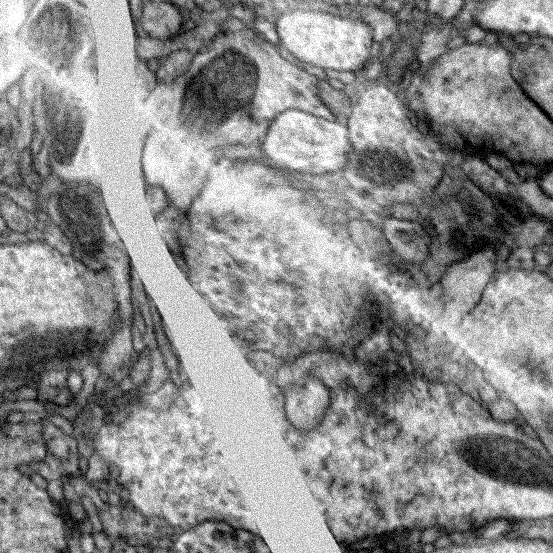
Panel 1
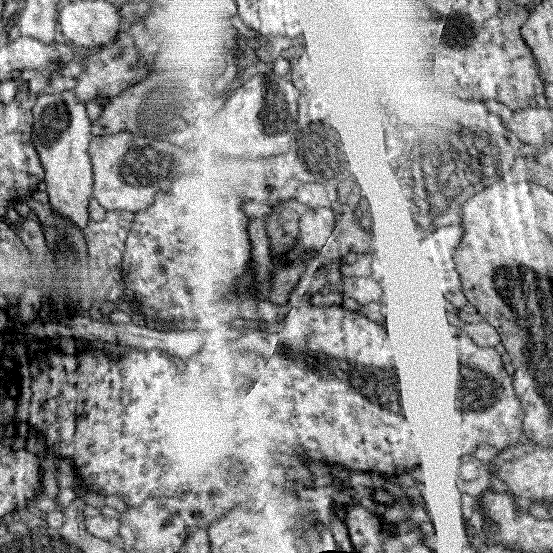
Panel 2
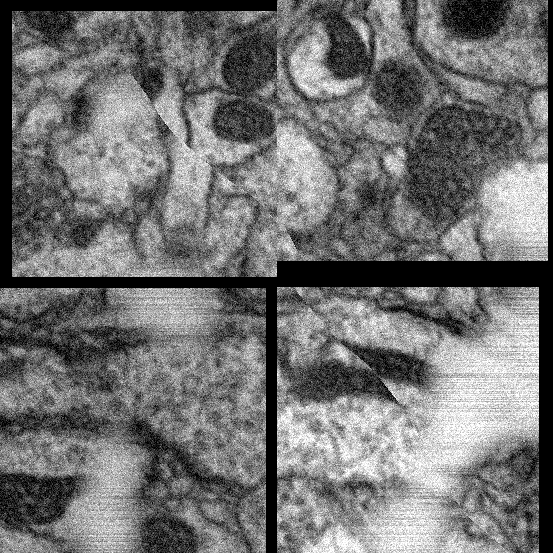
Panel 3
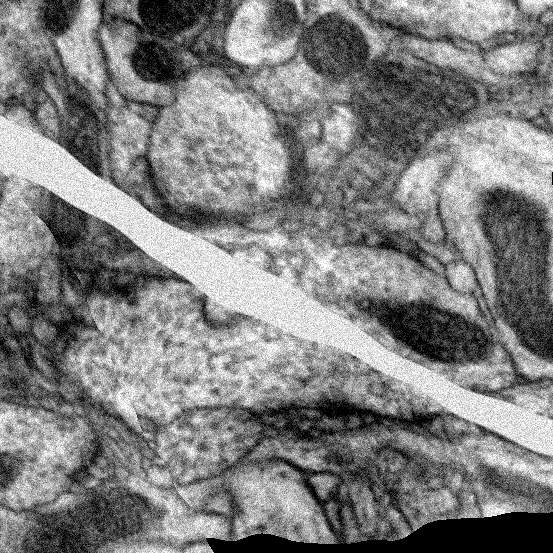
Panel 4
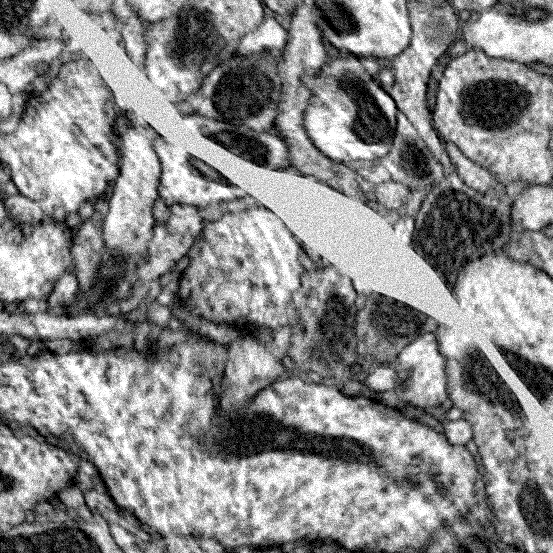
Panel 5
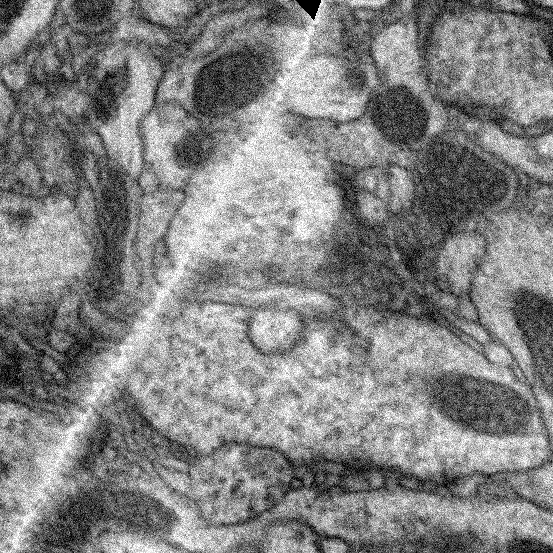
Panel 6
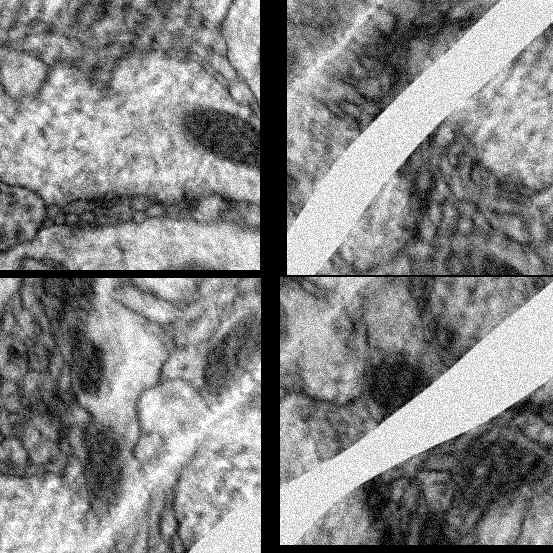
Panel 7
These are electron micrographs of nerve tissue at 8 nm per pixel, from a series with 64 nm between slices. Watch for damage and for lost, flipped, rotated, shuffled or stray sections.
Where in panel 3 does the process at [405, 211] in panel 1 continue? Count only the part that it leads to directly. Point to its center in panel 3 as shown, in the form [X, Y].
[388, 132]

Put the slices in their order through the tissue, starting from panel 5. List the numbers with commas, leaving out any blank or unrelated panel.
5, 3, 2, 4, 6, 7, 1

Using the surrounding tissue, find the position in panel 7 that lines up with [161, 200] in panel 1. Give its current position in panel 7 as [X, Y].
[157, 444]

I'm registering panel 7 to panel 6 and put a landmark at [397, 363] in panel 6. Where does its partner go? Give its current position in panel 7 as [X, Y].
[141, 94]

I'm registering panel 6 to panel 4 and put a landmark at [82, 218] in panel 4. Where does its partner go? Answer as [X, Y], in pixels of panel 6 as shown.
[118, 274]

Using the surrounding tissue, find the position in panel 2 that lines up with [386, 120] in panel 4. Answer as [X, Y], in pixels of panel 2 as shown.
[412, 182]

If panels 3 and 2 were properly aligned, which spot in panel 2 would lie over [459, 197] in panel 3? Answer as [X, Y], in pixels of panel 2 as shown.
[430, 214]

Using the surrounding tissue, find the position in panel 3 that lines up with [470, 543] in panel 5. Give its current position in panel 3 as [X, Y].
[528, 448]

